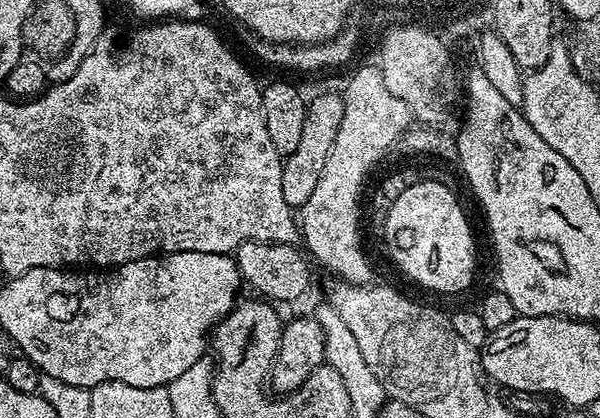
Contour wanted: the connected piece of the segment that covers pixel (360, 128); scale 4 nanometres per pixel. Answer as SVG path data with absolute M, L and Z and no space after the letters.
M379 65L360 66L348 78L348 83L342 89L344 99L344 111L342 112L342 124L338 124L338 136L334 136L334 145L330 148L330 156L326 156L326 164L322 168L322 177L314 192L310 192L310 200L306 200L304 206L298 210L298 226L302 231L302 242L307 253L313 259L317 258L330 273L336 274L337 279L345 282L353 282L355 286L362 286L373 281L372 266L360 247L360 193L364 190L364 181L368 173L380 162L380 157L401 141L401 134L408 123L413 121L410 108L406 103L398 100L398 96L390 93L386 88L386 80L382 80L382 72Z

